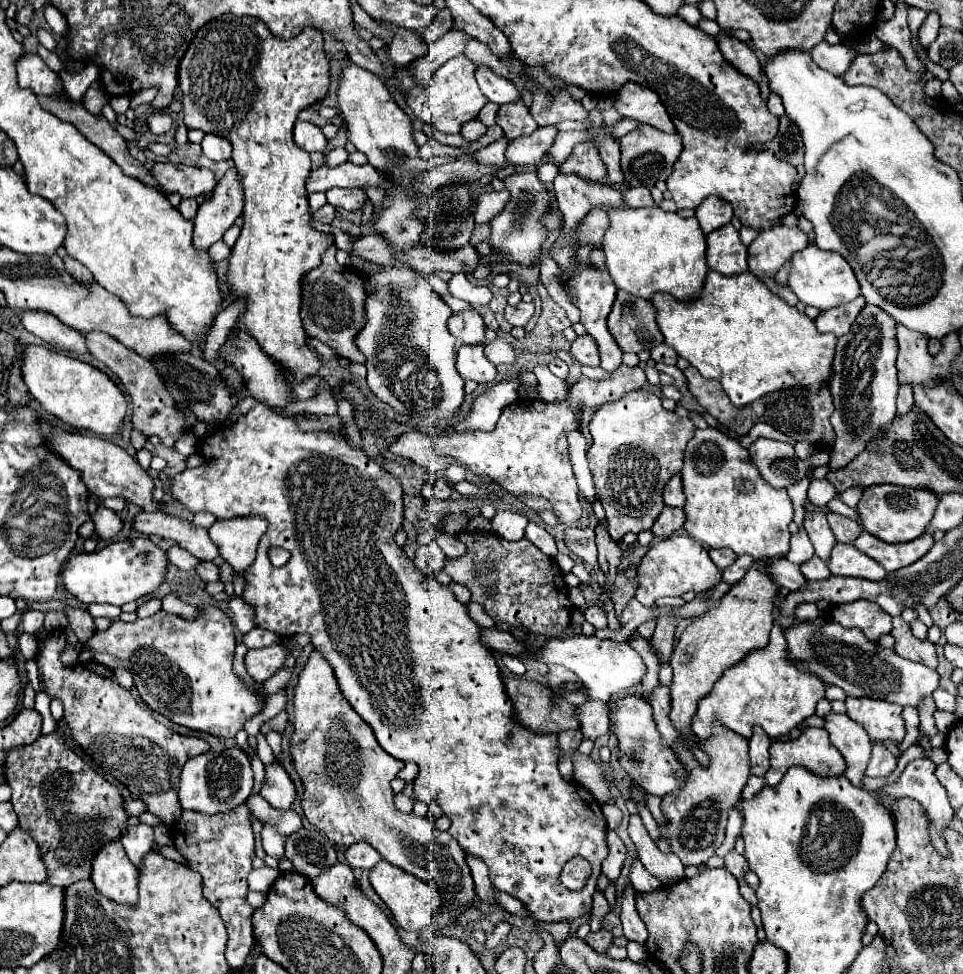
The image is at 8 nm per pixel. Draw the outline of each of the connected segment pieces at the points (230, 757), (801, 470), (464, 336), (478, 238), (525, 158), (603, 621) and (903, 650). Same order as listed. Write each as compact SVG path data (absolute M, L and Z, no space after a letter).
M233 746L233 748L225 748L223 752L209 750L197 758L187 760L181 770L177 796L181 808L213 814L213 812L227 812L243 804L245 798L251 794L251 788L253 788L253 770L249 758L241 748Z
M757 438L747 450L761 476L775 488L799 482L809 470L809 462L797 458L793 446L781 440Z
M467 310L453 314L447 320L449 332L463 344L485 344L485 324L477 310Z
M477 224L471 236L471 244L477 246L479 242L487 242L489 240L489 224Z
M545 126L545 128L537 128L531 136L515 138L505 152L507 164L537 166L539 162L545 160L545 154L553 144L555 136L557 136L557 130L553 126Z
M591 606L589 610L585 610L585 620L595 628L607 628L607 614L601 606Z
M893 618L893 630L891 636L895 638L895 652L907 660L921 662L929 668L937 666L937 654L935 644L929 640L919 640L911 634L911 626L901 618Z

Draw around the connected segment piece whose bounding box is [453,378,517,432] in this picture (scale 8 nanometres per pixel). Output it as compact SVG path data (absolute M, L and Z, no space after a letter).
M517 378L513 380L505 380L505 382L497 382L493 388L485 390L475 402L473 402L473 408L471 408L471 414L467 420L459 422L453 430L473 430L473 428L479 428L479 430L493 430L503 408L513 404L517 400Z

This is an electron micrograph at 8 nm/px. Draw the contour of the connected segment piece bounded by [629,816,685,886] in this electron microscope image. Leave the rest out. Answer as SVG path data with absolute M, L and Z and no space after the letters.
M630 816L629 836L631 836L633 844L637 846L639 858L643 862L643 866L647 868L647 872L653 874L655 878L659 878L663 882L663 886L675 884L685 878L685 866L681 864L681 860L673 854L667 854L667 852L663 854L657 848L657 844L651 840L651 836L645 830L639 816Z

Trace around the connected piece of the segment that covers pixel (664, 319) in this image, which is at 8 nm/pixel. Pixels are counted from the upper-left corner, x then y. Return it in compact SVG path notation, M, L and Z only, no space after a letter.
M709 272L701 298L695 302L679 302L661 292L651 302L657 308L665 344L673 346L705 378L719 380L735 406L793 386L819 392L833 376L837 338L817 332L811 318L775 296L751 272L731 278Z

